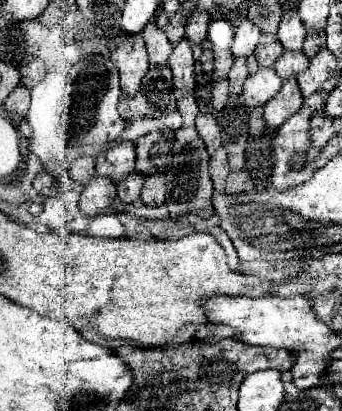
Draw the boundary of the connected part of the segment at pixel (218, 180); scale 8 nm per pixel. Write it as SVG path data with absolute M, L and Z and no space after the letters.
M221 145L209 163L209 171L211 171L211 179L213 179L213 187L215 191L223 191L225 189L225 179L229 175L229 163L227 163L227 151Z

